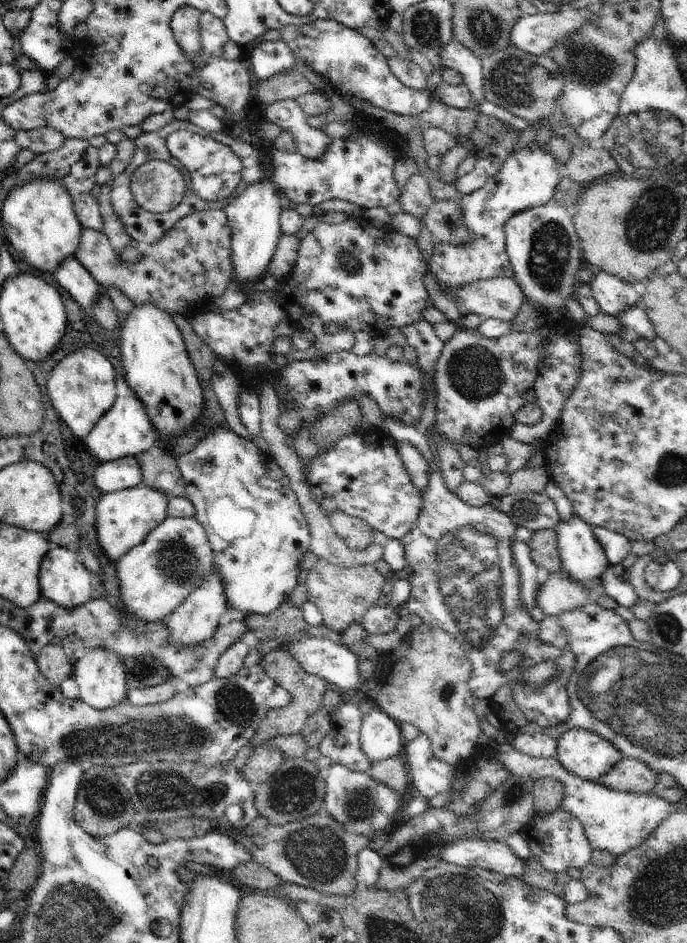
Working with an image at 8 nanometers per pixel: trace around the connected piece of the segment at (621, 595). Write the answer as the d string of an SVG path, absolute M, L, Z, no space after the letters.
M620 564L610 565L602 576L602 593L616 600L620 607L632 608L639 596L634 592L629 570Z

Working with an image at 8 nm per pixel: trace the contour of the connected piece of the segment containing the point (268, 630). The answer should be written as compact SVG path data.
M284 602L274 612L267 615L248 614L245 620L254 642L272 640L280 636L292 636L309 629L302 615L302 609L292 605L291 602Z

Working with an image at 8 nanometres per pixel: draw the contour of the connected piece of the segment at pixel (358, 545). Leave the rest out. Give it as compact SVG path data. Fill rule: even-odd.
M342 510L330 514L331 528L349 550L364 550L373 542L373 528L365 520L350 516Z

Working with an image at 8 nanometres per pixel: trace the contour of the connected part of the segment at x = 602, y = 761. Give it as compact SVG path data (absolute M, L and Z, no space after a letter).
M573 728L558 738L556 758L568 772L592 782L623 759L613 744L583 728Z

